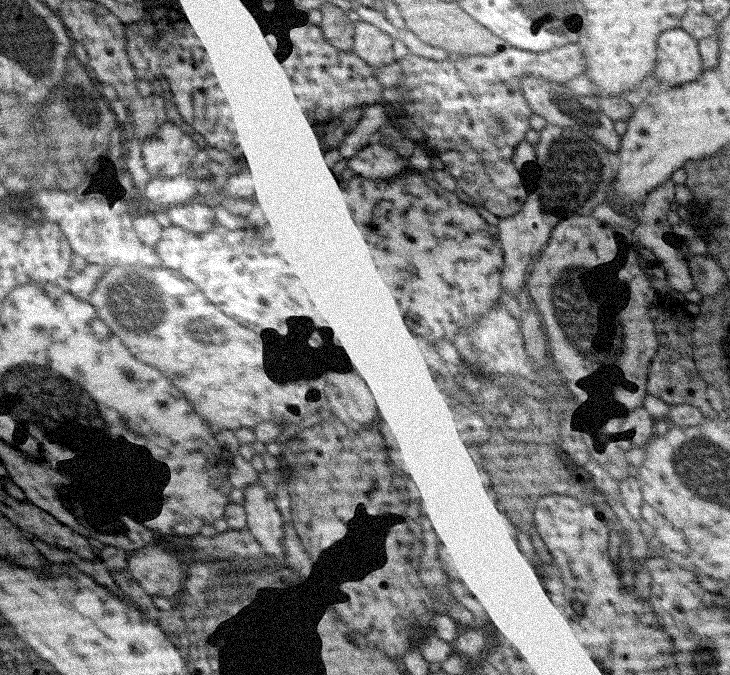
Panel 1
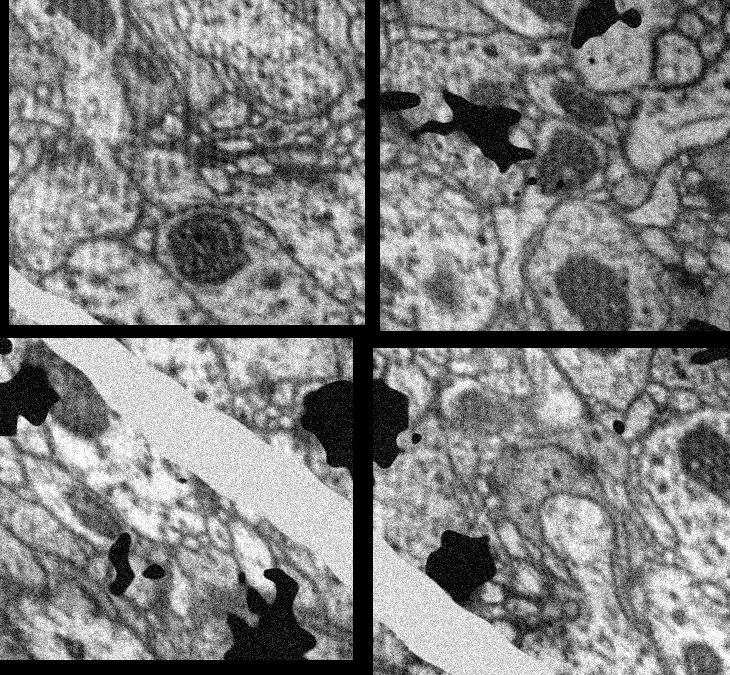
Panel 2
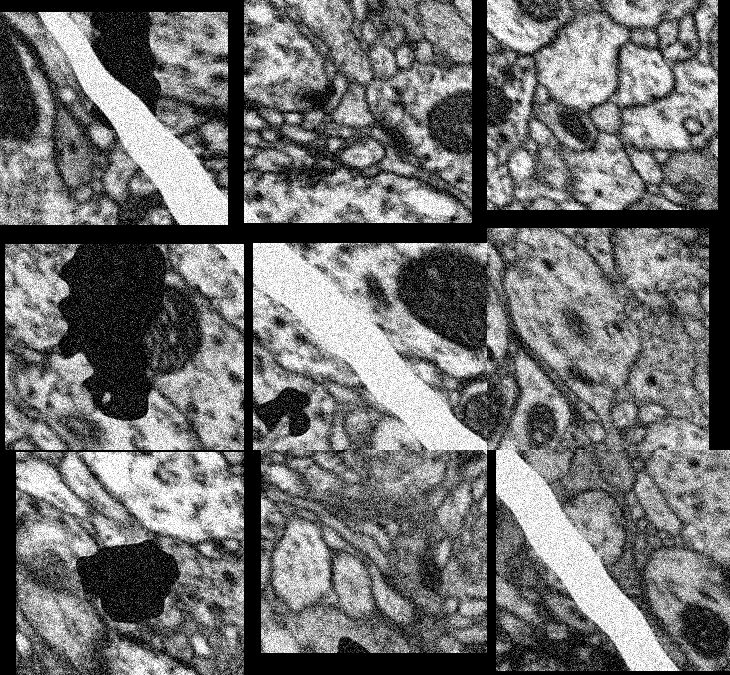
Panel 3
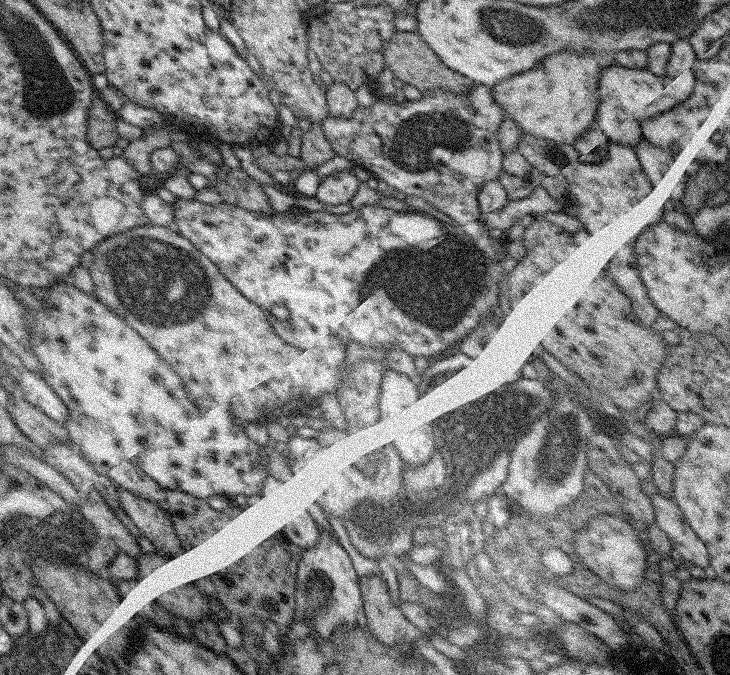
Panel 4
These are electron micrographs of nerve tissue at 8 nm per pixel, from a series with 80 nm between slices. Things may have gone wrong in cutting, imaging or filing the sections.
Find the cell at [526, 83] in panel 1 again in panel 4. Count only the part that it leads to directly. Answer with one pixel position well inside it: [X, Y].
[558, 160]

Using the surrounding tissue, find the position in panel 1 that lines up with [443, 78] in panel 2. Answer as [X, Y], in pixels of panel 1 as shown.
[455, 98]

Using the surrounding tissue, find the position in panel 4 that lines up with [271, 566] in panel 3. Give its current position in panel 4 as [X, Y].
[299, 575]

